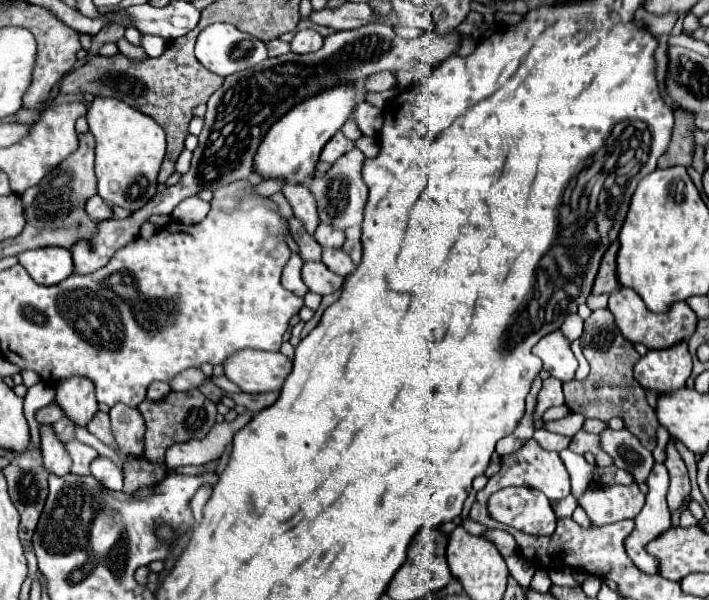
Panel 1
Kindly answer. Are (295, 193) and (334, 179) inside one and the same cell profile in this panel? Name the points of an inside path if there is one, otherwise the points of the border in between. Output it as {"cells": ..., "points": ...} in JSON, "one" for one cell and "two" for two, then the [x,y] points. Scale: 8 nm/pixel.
{"cells":"two","points":[[307,184],[309,190],[311,191],[311,194],[313,194],[316,200],[320,223]]}

